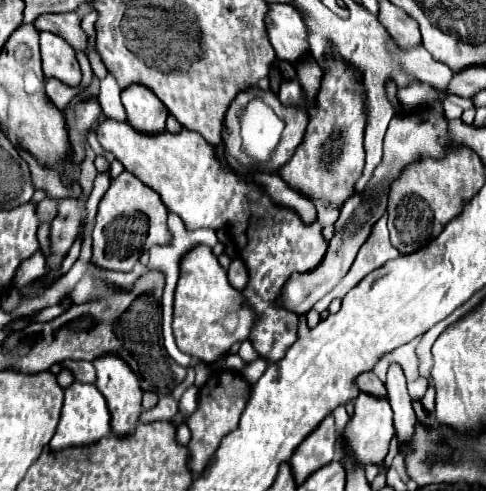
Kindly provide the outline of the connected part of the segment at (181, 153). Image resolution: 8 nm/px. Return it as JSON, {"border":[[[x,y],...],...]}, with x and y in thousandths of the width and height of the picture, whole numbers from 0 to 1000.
{"border":[[[218,242],[202,259],[198,279],[202,279],[206,295],[214,299],[214,308],[235,312],[235,320],[255,336],[255,344],[263,352],[280,356],[296,377],[305,377],[309,385],[317,385],[329,397],[329,405],[346,430],[374,442],[387,470],[403,470],[416,462],[457,466],[457,454],[465,454],[473,487],[510,548],[510,580],[498,589],[498,601],[527,642],[527,654],[523,654],[523,666],[519,666],[510,690],[535,731],[543,731],[551,739],[576,735],[580,723],[588,719],[588,711],[613,690],[613,642],[601,633],[588,633],[572,621],[576,593],[580,593],[584,576],[601,564],[601,556],[646,552],[663,536],[679,491],[667,487],[658,450],[626,454],[613,438],[593,438],[593,422],[560,413],[556,397],[547,393],[547,385],[539,377],[494,365],[469,336],[461,336],[461,328],[444,312],[444,299],[436,299],[407,271],[395,271],[387,263],[374,263],[374,275],[350,275],[342,267],[342,275],[313,279],[313,275],[284,275],[284,267],[276,267],[263,251],[239,251],[239,246]]]}

